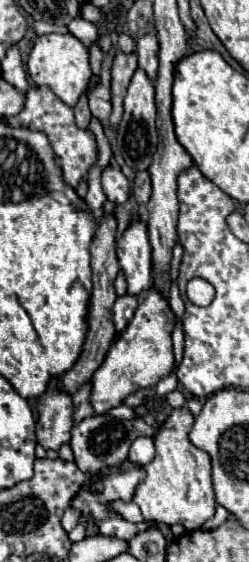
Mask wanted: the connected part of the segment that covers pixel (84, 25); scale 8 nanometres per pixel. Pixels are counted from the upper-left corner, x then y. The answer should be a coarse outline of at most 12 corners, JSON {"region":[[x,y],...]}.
{"region":[[75,18],[69,31],[89,48],[99,36],[96,25]]}

